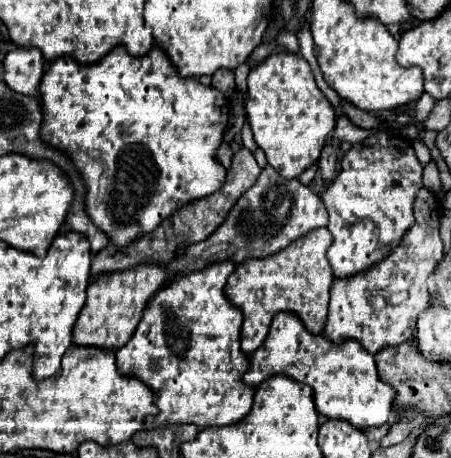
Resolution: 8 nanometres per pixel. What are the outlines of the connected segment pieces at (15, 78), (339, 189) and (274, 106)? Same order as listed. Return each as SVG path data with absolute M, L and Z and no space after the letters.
M18 48L4 58L4 82L20 94L38 94L40 80L44 76L44 56L38 48Z
M376 132L354 144L340 162L340 172L322 194L330 214L328 230L334 238L328 248L328 260L334 276L358 274L400 244L404 232L414 224L412 204L422 188L422 164L412 146L398 148L396 138L386 132Z
M292 52L270 54L248 76L248 120L256 144L264 150L268 164L284 178L298 178L320 158L328 136L336 126L336 112L314 82L310 64Z

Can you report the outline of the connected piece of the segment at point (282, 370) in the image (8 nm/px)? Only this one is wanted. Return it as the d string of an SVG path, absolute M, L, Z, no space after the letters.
M294 312L274 316L266 340L250 354L250 370L242 378L246 384L258 386L272 374L284 374L312 386L314 404L320 414L346 420L356 428L388 424L396 414L392 412L394 392L380 380L374 356L368 354L360 342L344 340L336 344L324 334L310 334Z

